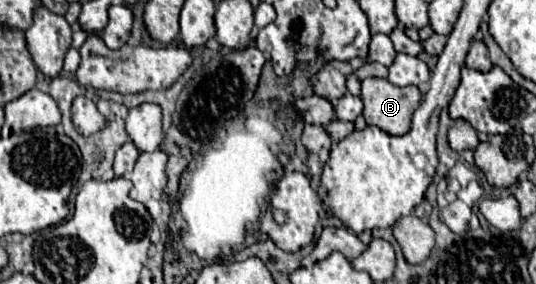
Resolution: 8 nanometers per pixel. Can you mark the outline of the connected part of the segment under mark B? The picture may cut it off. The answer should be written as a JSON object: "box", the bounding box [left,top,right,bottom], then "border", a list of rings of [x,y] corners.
{"box":[362,79,420,135],"border":[[[364,79],[362,103],[366,125],[376,125],[390,135],[404,135],[410,129],[412,113],[420,105],[420,91],[414,85],[396,87],[388,79]]]}

